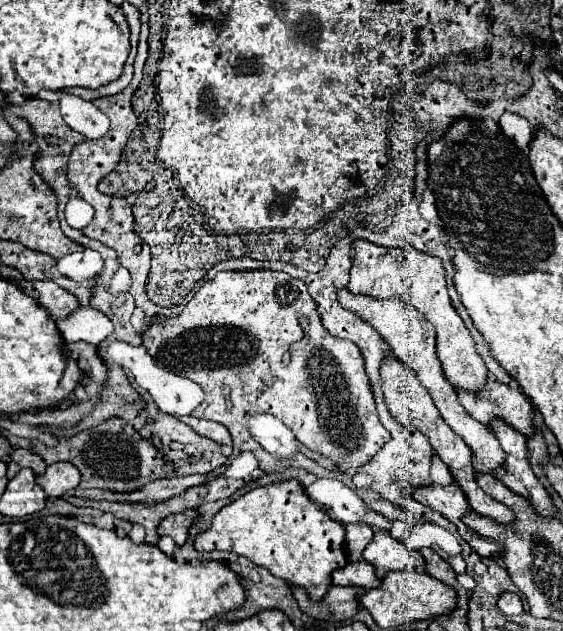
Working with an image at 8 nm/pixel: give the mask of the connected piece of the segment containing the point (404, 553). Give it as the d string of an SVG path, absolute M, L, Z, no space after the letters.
M377 532L373 542L365 548L363 558L375 566L379 578L391 570L421 570L425 566L417 550L411 550L401 540L393 540L389 532Z

